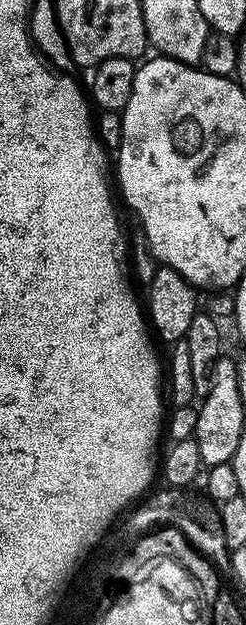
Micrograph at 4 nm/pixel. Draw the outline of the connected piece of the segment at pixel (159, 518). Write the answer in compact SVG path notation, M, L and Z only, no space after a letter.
M166 487L163 490L163 493L158 493L155 497L147 496L145 498L145 501L147 500L146 505L139 504L133 510L133 512L135 511L134 525L138 528L138 531L146 531L151 527L179 529L193 543L194 547L212 562L219 574L229 574L230 550L224 543L224 531L218 522L218 510L212 504L210 497L203 495L201 492L199 494L190 493L194 491L173 487Z

